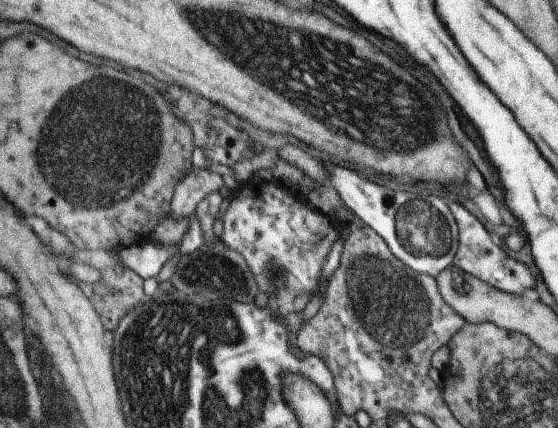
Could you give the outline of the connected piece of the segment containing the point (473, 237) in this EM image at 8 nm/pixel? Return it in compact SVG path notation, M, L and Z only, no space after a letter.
M452 201L448 209L457 225L457 250L451 254L449 263L509 294L518 295L524 289L532 288L534 279L528 273L528 269L502 250L493 235L486 232L484 227L460 203Z

